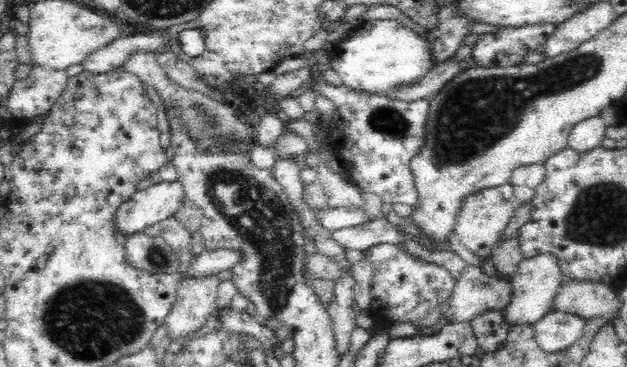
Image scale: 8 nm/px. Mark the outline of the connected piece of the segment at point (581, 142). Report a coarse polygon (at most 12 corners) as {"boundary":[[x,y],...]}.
{"boundary":[[600,115],[572,128],[567,147],[578,153],[601,147],[607,128]]}

